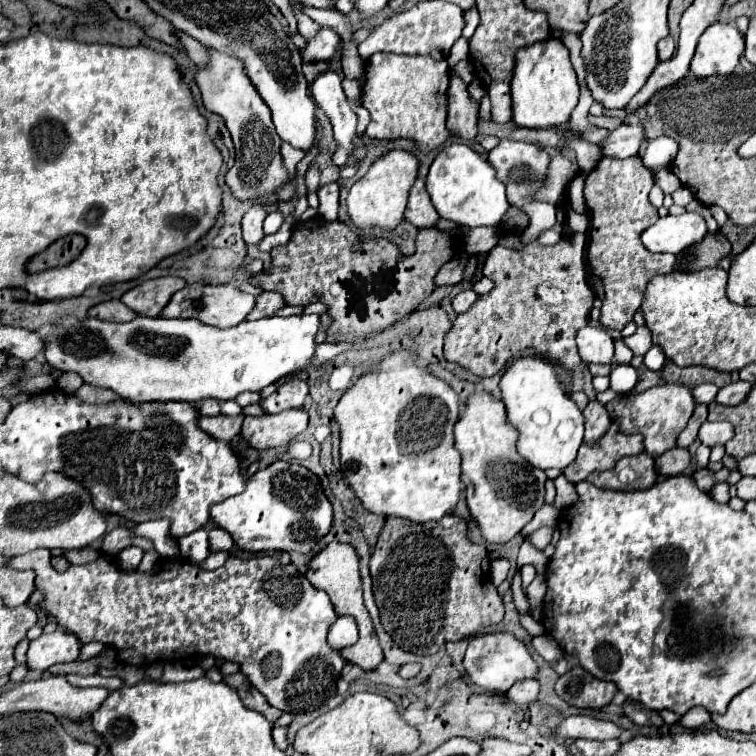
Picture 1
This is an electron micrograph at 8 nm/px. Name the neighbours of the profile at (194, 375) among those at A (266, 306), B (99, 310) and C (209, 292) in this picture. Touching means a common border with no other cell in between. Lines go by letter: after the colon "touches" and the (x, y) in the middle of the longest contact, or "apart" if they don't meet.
A: touches (259, 318)
B: touches (110, 320)
C: touches (201, 322)

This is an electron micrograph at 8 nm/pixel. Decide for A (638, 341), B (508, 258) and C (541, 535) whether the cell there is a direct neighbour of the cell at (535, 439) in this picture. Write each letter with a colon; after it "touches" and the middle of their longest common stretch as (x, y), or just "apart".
A: apart
B: touches (527, 354)
C: apart

